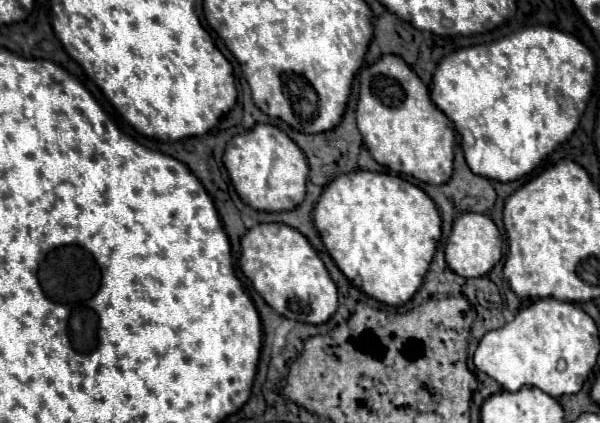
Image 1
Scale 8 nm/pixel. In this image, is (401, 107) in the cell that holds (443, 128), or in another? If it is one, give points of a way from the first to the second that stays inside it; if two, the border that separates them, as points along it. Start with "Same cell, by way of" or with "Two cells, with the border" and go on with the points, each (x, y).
Same cell, by way of (431, 126)

